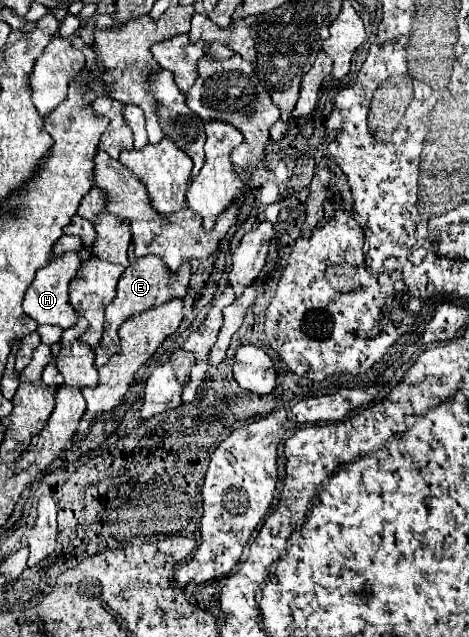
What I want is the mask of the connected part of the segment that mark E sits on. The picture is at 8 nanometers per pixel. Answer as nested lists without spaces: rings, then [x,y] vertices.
[[[130,242],[128,248],[128,260],[130,266],[122,272],[120,282],[118,282],[118,294],[116,298],[106,306],[106,318],[104,318],[104,332],[102,332],[102,340],[100,344],[96,344],[94,354],[96,354],[96,368],[104,366],[108,362],[108,358],[120,350],[120,338],[118,338],[118,328],[120,324],[140,312],[150,310],[156,304],[164,304],[172,298],[184,298],[186,296],[186,288],[188,288],[188,278],[190,278],[190,262],[182,264],[182,268],[178,268],[178,272],[170,272],[170,268],[166,268],[166,264],[162,264],[162,260],[158,260],[158,256],[144,256],[138,258],[134,256],[134,246]]]

